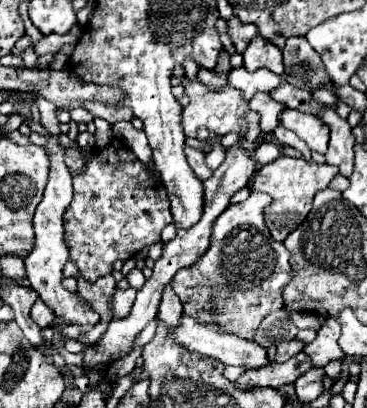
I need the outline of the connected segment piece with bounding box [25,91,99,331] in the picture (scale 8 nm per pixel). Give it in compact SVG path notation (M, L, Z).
M31 93L31 99L33 103L39 107L39 113L41 113L41 125L47 129L47 145L45 145L45 151L47 151L47 157L51 161L51 167L49 167L49 181L47 181L47 187L45 187L45 195L41 199L41 203L37 205L37 211L35 211L35 219L33 219L33 227L35 227L35 247L31 251L31 255L25 259L25 265L27 265L27 279L31 283L31 287L39 293L39 297L43 301L47 301L51 305L51 309L55 309L55 315L65 319L67 323L77 323L83 327L83 331L89 331L97 321L99 321L99 313L95 313L79 295L75 293L69 293L63 285L61 285L61 279L63 279L63 265L69 257L69 249L63 241L65 237L65 229L63 229L63 213L65 209L69 207L71 203L71 197L73 197L73 187L71 187L71 173L65 165L65 147L61 147L61 143L57 141L59 137L59 119L57 119L57 107L45 99L43 95L39 93Z

